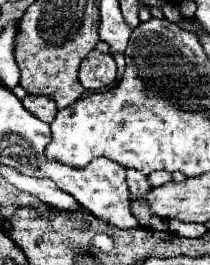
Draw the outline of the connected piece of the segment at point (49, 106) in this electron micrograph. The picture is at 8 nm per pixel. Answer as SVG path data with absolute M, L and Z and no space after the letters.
M28 94L21 99L21 103L23 103L23 107L25 107L29 113L33 113L35 117L39 117L39 119L45 121L45 123L51 123L51 121L55 119L57 111L59 111L54 99L48 96Z

